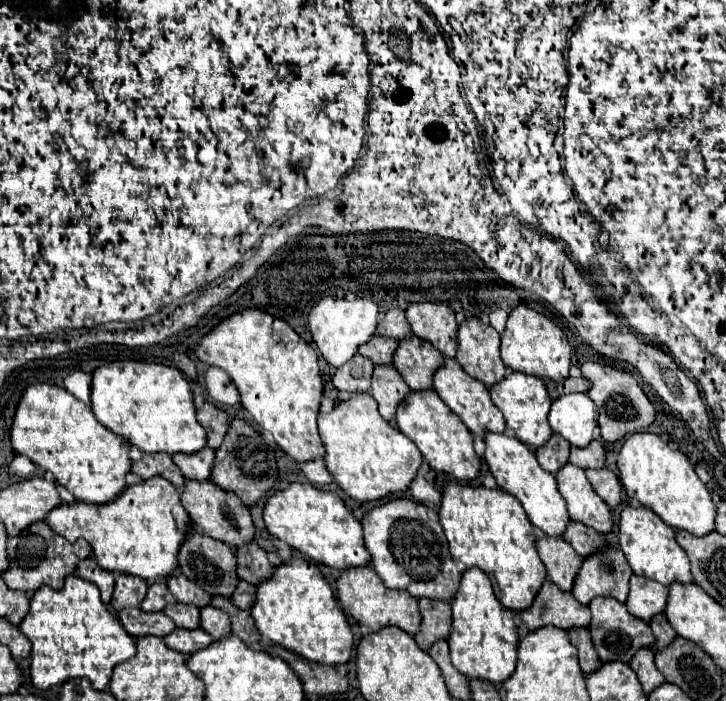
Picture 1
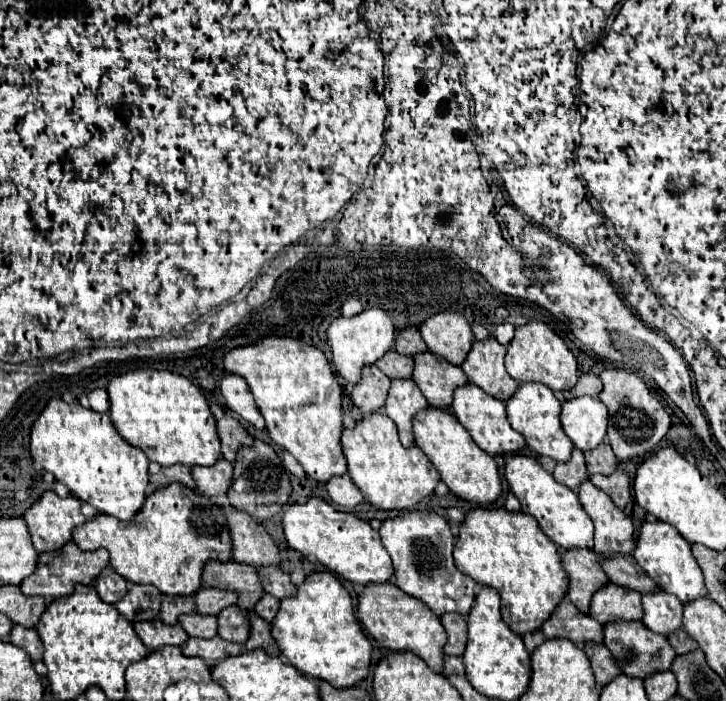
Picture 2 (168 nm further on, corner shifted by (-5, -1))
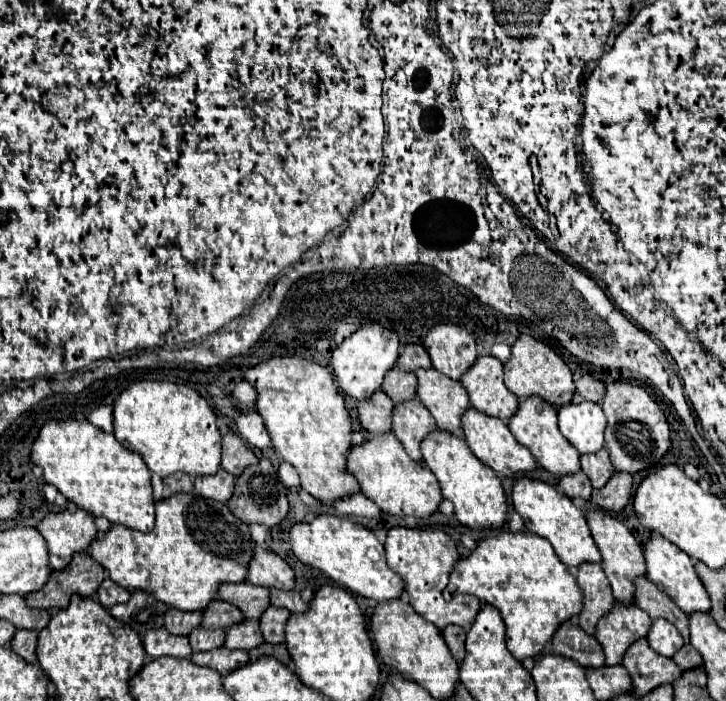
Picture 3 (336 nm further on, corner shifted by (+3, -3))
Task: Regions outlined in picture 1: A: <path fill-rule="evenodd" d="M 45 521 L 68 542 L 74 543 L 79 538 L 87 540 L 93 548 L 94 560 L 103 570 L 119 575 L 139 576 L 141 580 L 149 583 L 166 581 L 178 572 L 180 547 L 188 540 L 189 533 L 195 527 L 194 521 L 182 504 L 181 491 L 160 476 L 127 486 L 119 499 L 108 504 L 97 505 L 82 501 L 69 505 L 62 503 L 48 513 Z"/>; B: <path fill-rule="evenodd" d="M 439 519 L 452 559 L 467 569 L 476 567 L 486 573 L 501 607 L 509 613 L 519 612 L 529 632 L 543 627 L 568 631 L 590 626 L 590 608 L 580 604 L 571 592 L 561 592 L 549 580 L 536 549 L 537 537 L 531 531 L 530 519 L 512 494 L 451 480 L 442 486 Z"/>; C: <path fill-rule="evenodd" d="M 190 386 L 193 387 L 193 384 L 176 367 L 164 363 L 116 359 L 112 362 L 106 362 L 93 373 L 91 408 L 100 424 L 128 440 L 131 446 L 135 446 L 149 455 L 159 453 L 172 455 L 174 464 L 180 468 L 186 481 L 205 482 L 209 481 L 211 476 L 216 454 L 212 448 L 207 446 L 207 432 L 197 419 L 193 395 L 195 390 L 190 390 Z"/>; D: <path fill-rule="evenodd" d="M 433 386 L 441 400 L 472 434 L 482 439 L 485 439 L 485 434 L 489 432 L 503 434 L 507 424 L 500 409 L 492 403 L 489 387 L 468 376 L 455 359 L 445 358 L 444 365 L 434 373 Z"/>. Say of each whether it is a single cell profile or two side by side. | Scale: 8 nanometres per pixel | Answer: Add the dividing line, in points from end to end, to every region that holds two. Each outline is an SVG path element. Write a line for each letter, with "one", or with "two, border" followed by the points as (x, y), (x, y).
A: one
B: two, border (548, 579), (541, 585), (533, 602), (519, 612)
C: two, border (206, 446), (193, 454), (172, 455)
D: one

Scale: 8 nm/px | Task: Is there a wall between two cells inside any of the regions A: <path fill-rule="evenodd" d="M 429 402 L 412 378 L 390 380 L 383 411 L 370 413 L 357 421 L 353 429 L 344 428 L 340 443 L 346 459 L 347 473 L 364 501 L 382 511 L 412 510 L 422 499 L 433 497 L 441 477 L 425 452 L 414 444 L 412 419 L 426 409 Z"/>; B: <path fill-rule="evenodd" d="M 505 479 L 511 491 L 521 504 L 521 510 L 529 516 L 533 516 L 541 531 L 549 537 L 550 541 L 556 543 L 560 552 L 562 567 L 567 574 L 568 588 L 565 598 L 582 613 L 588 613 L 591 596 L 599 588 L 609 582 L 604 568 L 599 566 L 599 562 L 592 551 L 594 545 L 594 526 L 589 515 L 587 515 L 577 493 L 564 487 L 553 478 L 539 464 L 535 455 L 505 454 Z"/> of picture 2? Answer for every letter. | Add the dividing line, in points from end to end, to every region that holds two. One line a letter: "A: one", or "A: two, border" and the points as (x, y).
A: two, border (383, 410), (393, 421), (400, 441), (404, 445), (413, 444)
B: two, border (559, 549), (588, 547), (591, 550)

